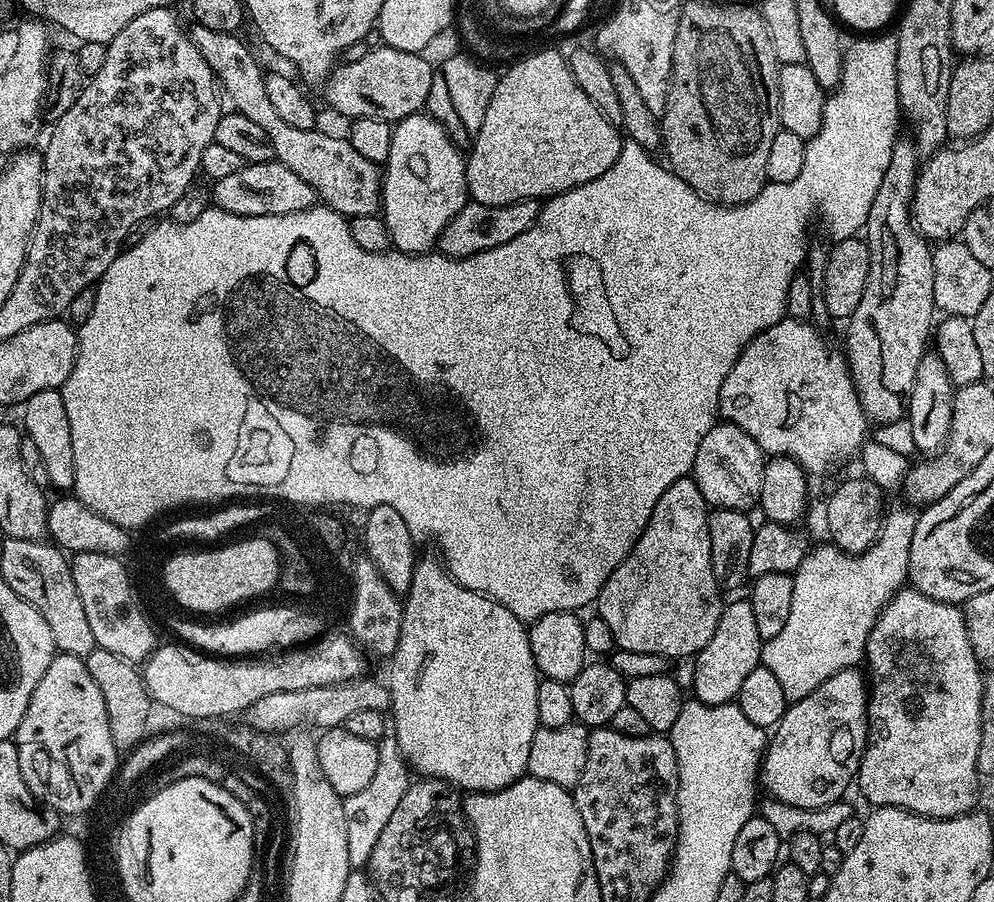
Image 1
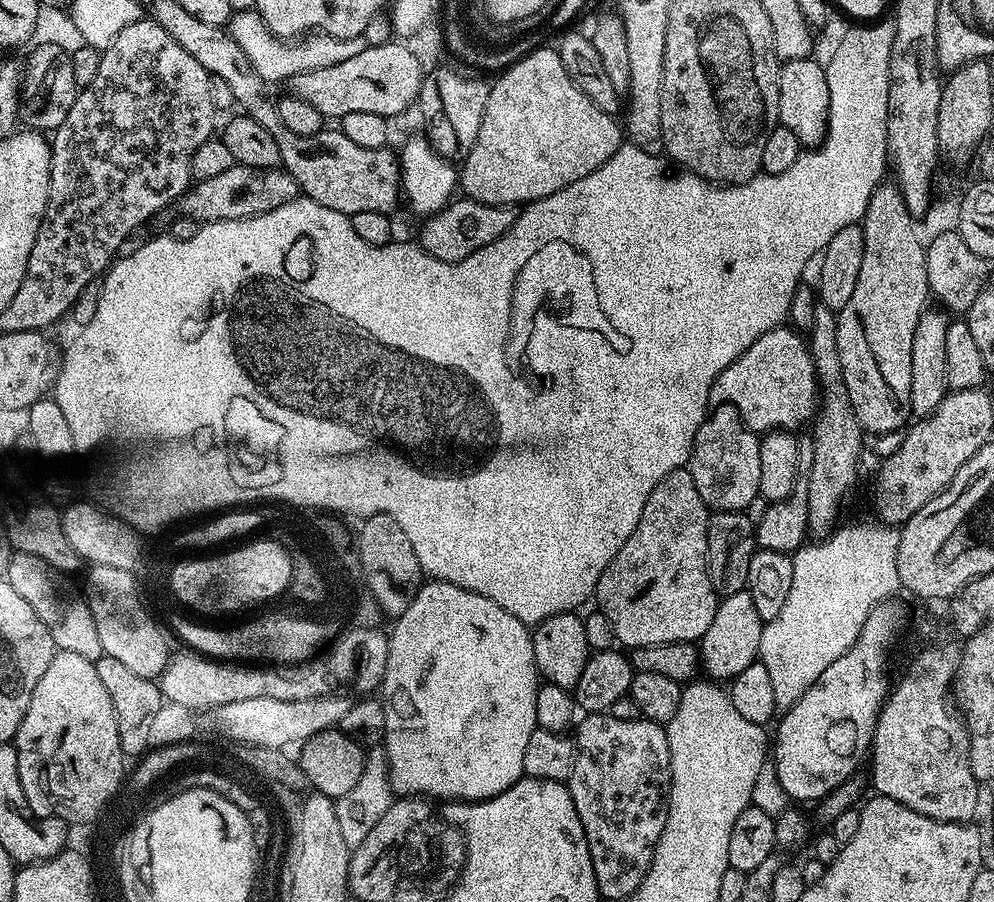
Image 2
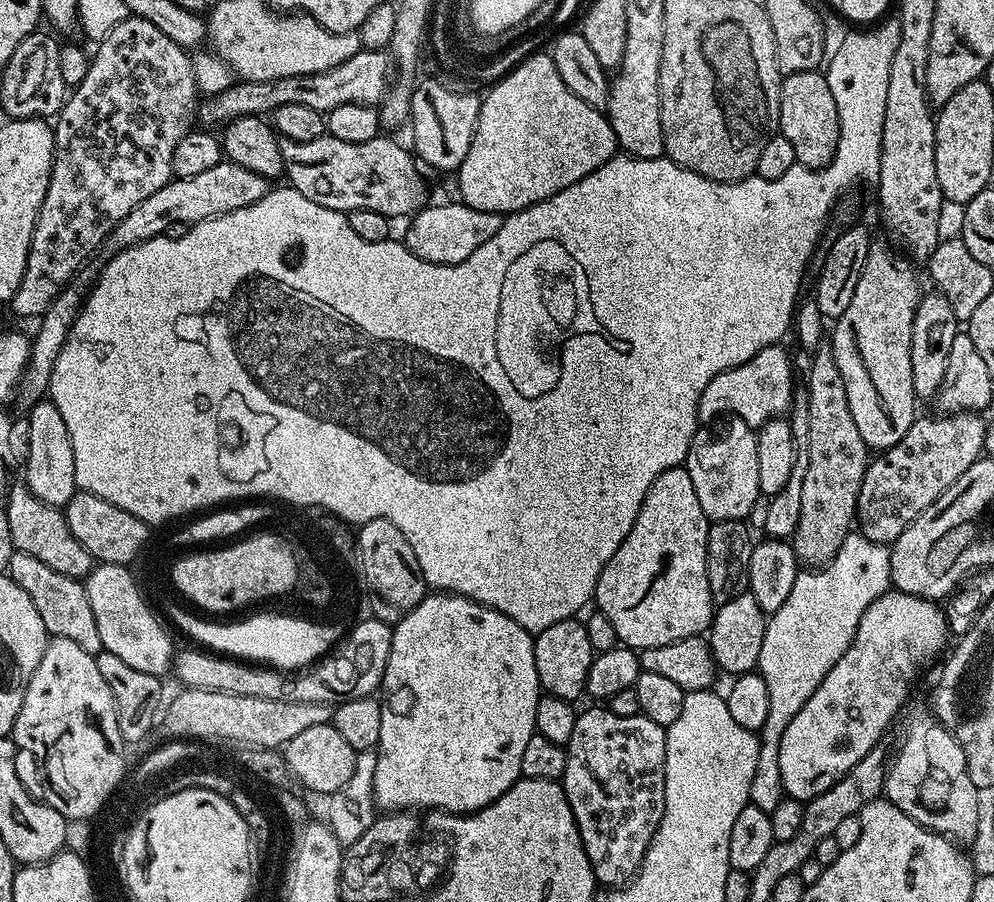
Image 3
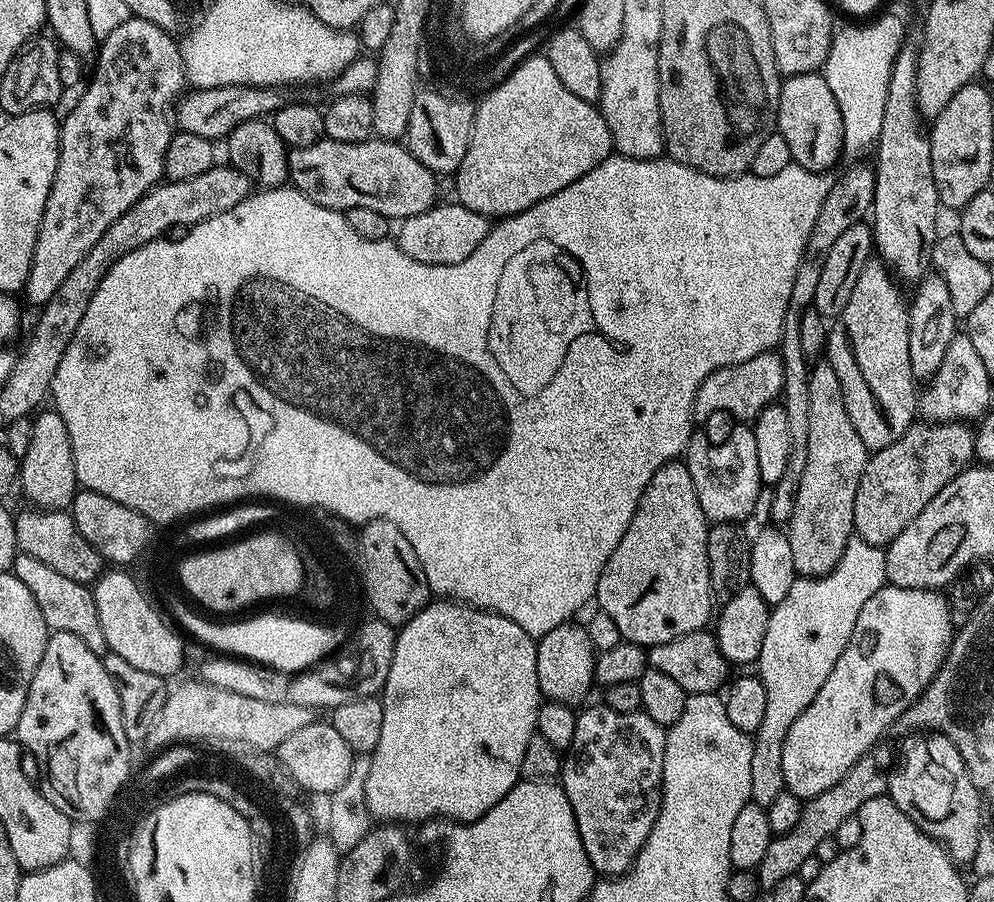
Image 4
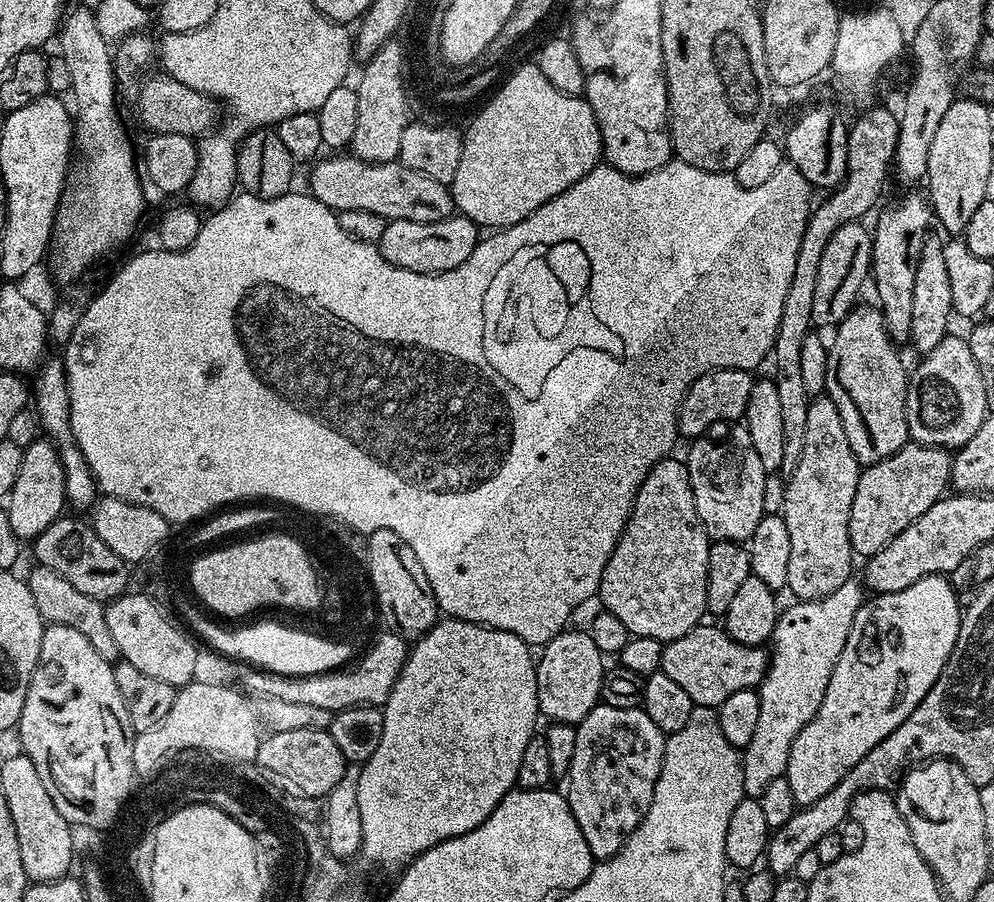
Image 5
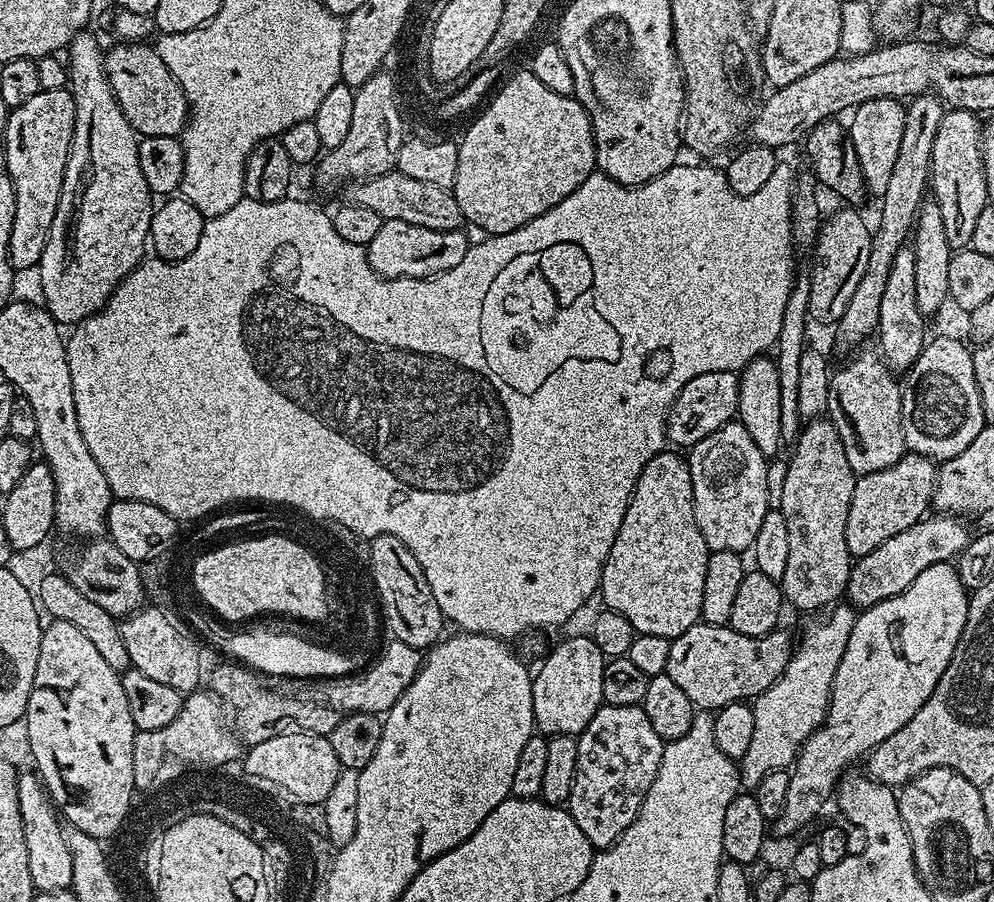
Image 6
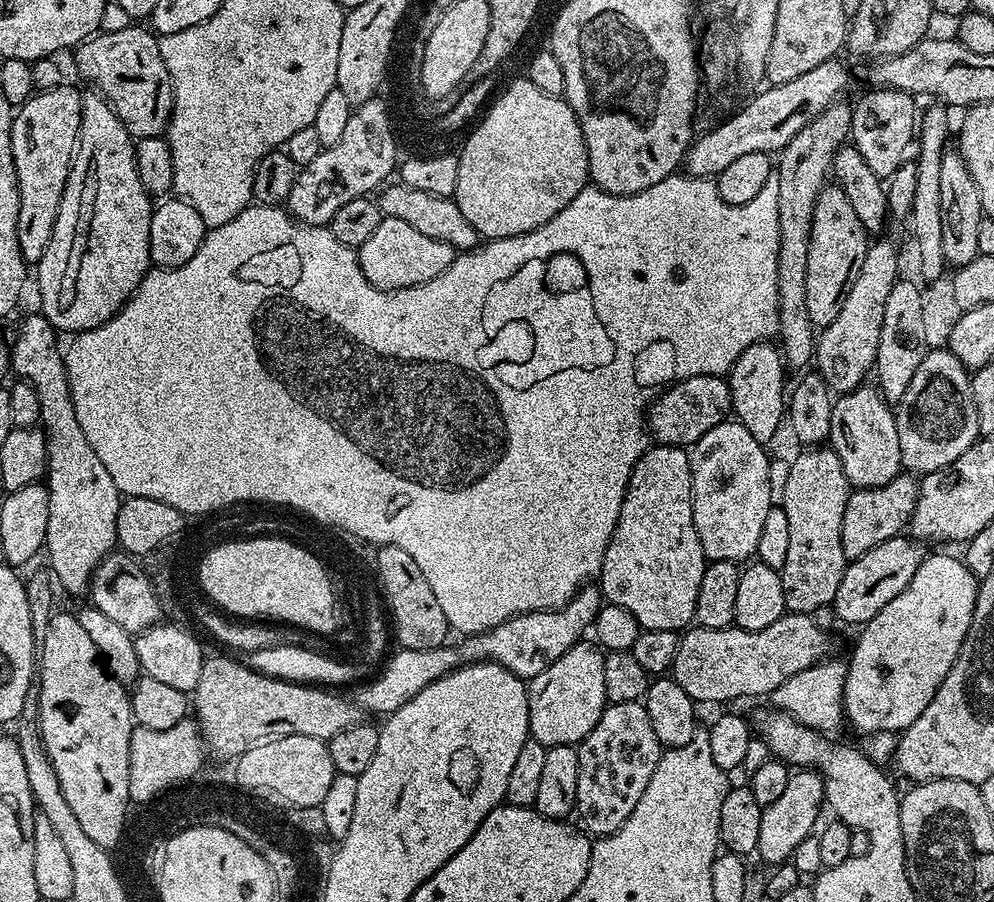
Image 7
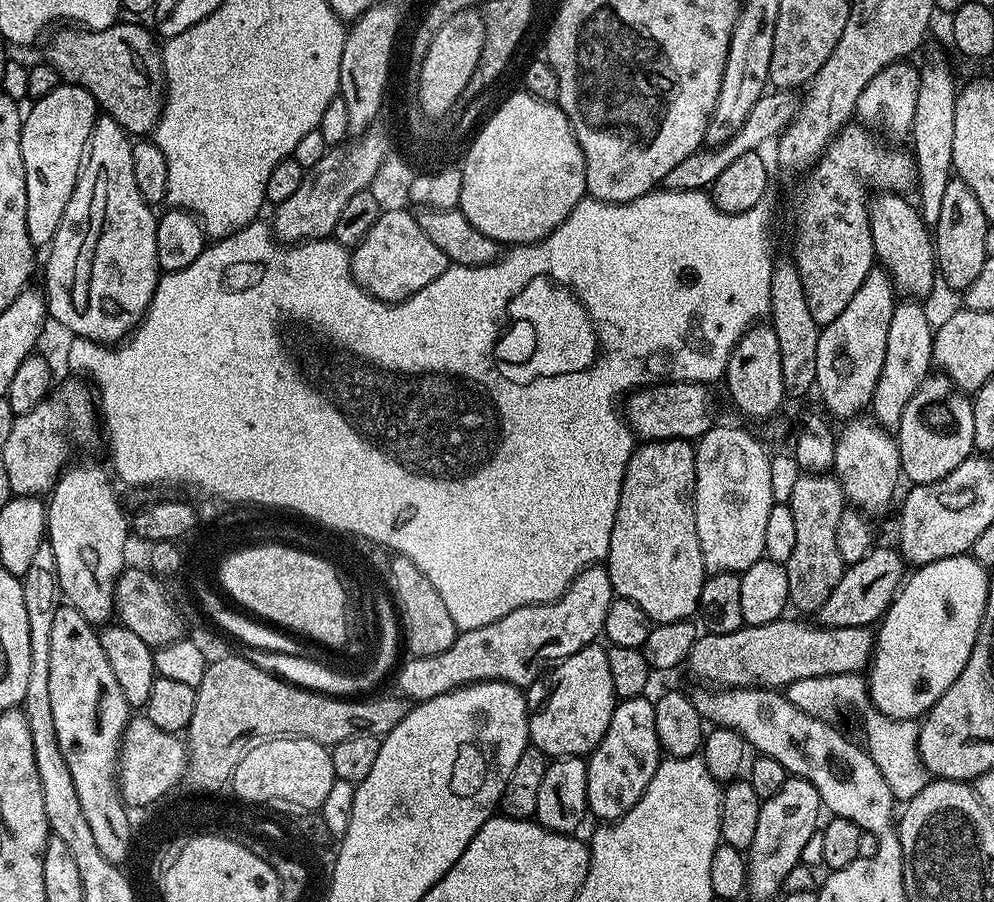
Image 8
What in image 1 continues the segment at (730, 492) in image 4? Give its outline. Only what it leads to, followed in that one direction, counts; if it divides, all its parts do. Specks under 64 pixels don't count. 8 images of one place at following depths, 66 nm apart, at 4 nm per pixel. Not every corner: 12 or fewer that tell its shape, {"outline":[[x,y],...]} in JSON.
{"outline":[[736,424],[702,438],[690,476],[709,506],[759,505],[766,454]]}

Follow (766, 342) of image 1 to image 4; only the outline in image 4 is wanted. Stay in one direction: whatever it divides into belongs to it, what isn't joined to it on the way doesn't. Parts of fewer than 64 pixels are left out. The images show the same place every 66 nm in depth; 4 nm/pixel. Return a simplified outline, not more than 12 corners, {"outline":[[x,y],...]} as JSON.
{"outline":[[775,351],[714,370],[692,415],[729,412],[740,422],[784,391]]}

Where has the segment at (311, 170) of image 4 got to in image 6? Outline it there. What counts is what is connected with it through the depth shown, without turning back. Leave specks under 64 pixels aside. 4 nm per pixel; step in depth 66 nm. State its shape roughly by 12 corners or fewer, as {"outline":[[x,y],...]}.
{"outline":[[395,170],[351,185],[351,203],[386,220],[457,231],[447,188]]}

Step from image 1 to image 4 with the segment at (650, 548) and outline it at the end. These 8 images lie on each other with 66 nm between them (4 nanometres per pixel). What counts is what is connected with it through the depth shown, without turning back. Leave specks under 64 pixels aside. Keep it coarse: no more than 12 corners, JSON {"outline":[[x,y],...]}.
{"outline":[[687,463],[650,478],[594,600],[643,646],[713,619]]}

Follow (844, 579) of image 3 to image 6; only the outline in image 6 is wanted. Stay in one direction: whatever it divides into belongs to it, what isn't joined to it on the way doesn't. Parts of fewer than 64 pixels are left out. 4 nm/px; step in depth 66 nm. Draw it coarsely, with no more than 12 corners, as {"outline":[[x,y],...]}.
{"outline":[[857,617],[805,626],[778,682],[755,697],[741,789],[791,765],[827,720]]}

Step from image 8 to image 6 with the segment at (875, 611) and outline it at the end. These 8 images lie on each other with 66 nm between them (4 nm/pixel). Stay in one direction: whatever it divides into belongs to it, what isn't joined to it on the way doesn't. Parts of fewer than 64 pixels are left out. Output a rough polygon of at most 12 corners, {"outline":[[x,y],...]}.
{"outline":[[929,515],[859,557],[847,603],[902,594],[922,570],[955,561],[970,531]]}

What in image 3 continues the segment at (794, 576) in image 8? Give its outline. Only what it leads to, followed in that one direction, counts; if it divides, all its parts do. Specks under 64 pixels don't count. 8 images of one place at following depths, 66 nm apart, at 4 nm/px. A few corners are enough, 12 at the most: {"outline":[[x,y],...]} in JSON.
{"outline":[[831,341],[806,385],[810,465],[792,545],[823,567],[853,529],[868,447]]}

